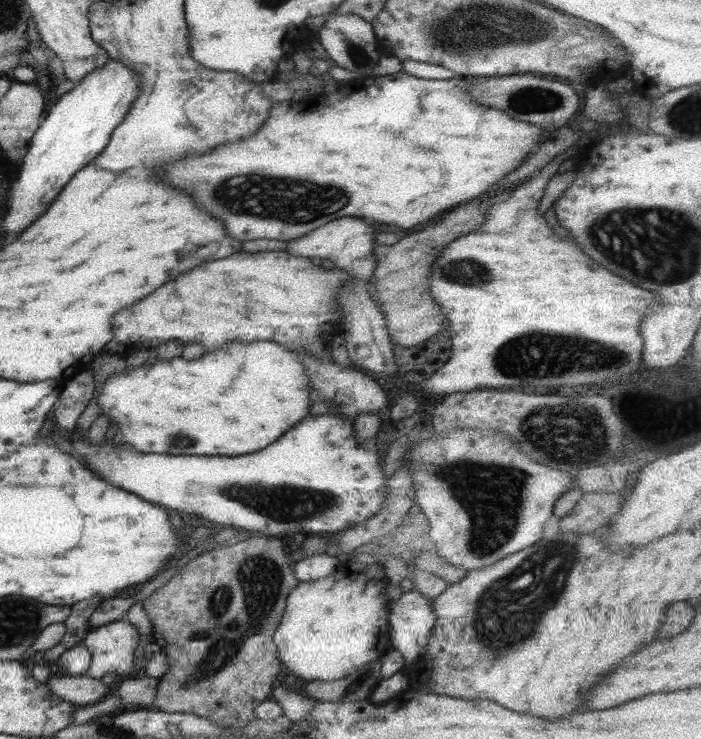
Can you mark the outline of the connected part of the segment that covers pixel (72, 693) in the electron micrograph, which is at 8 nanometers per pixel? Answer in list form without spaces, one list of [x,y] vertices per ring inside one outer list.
[[[69,676],[69,678],[49,678],[48,689],[57,695],[57,698],[76,704],[93,704],[95,700],[101,700],[107,692],[107,686],[103,686],[99,680],[87,678],[87,676]]]

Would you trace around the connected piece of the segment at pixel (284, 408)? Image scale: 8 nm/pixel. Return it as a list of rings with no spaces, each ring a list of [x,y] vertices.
[[[253,342],[253,344],[247,344],[247,346],[241,346],[241,344],[229,344],[229,346],[223,346],[219,348],[217,352],[209,352],[209,354],[203,354],[201,358],[197,360],[191,360],[191,362],[185,362],[181,358],[173,358],[169,362],[163,362],[163,364],[155,364],[153,368],[147,368],[147,374],[151,376],[151,384],[153,384],[153,376],[157,382],[157,386],[141,386],[137,380],[117,380],[119,376],[115,378],[109,378],[103,383],[101,393],[97,402],[101,407],[101,414],[109,416],[111,422],[117,424],[117,434],[113,436],[113,442],[125,442],[129,446],[133,446],[133,450],[137,452],[143,452],[143,454],[197,454],[197,456],[213,456],[213,454],[219,454],[219,456],[239,456],[239,454],[251,454],[251,452],[257,452],[261,448],[265,448],[267,444],[275,442],[287,428],[291,428],[295,422],[299,422],[301,418],[305,418],[307,414],[310,414],[310,408],[312,403],[309,402],[310,397],[313,394],[310,392],[310,386],[308,383],[308,376],[306,375],[305,367],[300,359],[300,353],[302,351],[291,351],[287,348],[281,348],[277,346],[276,342]]]

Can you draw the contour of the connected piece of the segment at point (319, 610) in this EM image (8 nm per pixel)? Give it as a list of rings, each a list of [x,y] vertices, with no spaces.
[[[380,563],[374,565],[342,565],[335,574],[315,582],[301,582],[289,592],[277,632],[272,641],[276,646],[278,659],[293,676],[303,680],[323,680],[333,682],[355,672],[359,666],[380,659],[391,649],[389,622],[386,604],[389,597],[385,593],[387,582]]]

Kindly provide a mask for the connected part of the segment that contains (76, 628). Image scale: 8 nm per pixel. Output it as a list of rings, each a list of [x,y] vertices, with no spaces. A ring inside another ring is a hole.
[[[93,598],[93,600],[81,600],[81,602],[76,602],[73,606],[70,606],[71,612],[64,620],[65,622],[62,623],[65,634],[61,637],[59,644],[44,651],[49,660],[57,660],[60,654],[82,643],[84,636],[89,633],[86,628],[89,615],[101,601],[101,598]]]

